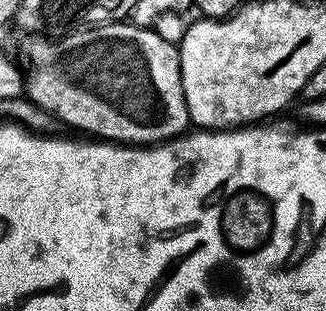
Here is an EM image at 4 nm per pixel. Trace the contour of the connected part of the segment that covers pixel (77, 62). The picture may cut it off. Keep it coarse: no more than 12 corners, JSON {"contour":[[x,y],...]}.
{"contour":[[96,23],[32,49],[26,97],[145,147],[189,128],[179,48]]}

